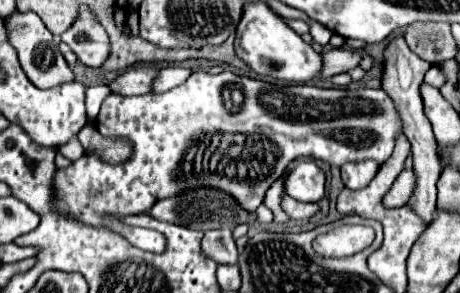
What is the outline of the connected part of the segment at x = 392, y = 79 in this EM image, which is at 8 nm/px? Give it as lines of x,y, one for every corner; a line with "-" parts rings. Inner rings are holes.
395,36
383,52
383,76
381,76
381,88
387,92
387,96
391,96
391,100
395,102
395,108
403,120
403,134
409,138
411,142
411,150
413,150
413,168
417,174
417,188
409,200
409,206
429,224
433,220
435,214
435,198
437,198
437,180
441,176
441,162
437,156
437,142
433,140
433,130
431,130
431,122
427,120
427,116
423,114
423,102
419,96
419,86
424,81
425,72
431,68
431,64
427,64
425,60
421,60
419,56
415,56
409,46
405,44
403,36

